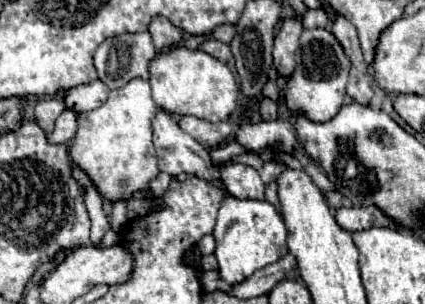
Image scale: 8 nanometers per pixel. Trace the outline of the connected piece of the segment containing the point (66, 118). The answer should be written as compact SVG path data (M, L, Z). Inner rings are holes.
M65 110L57 120L51 134L47 134L49 144L69 144L77 130L77 116L71 110Z

